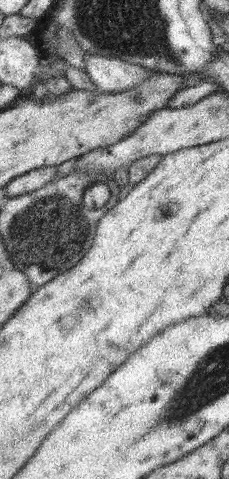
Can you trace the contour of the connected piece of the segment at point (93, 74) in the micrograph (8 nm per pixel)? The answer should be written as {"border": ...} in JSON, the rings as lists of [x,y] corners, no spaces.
{"border":[[[85,54],[83,71],[98,91],[108,94],[121,93],[123,90],[140,84],[150,73],[143,66],[130,64],[112,56]]]}

